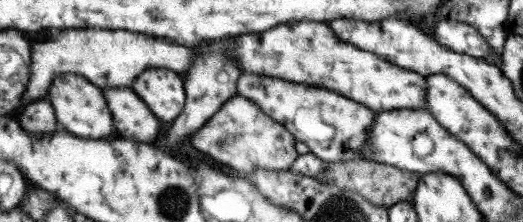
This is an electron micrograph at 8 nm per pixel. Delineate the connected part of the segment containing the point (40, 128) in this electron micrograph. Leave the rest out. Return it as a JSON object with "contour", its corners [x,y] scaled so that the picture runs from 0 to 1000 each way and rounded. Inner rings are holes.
{"contour":[[[78,446],[54,464],[40,505],[40,581],[55,608],[86,608],[105,590],[105,518],[98,468]]]}

